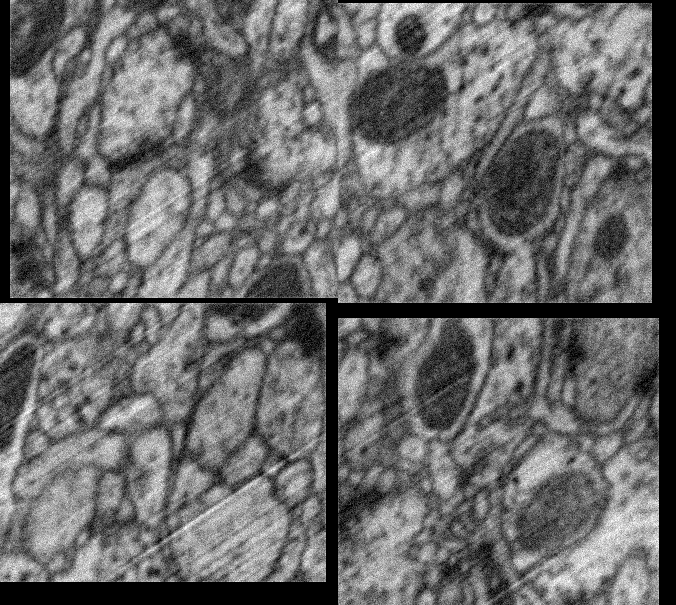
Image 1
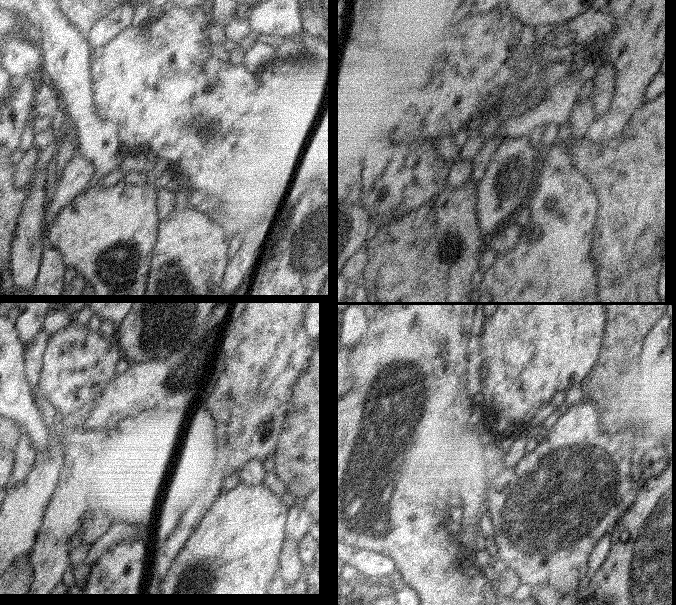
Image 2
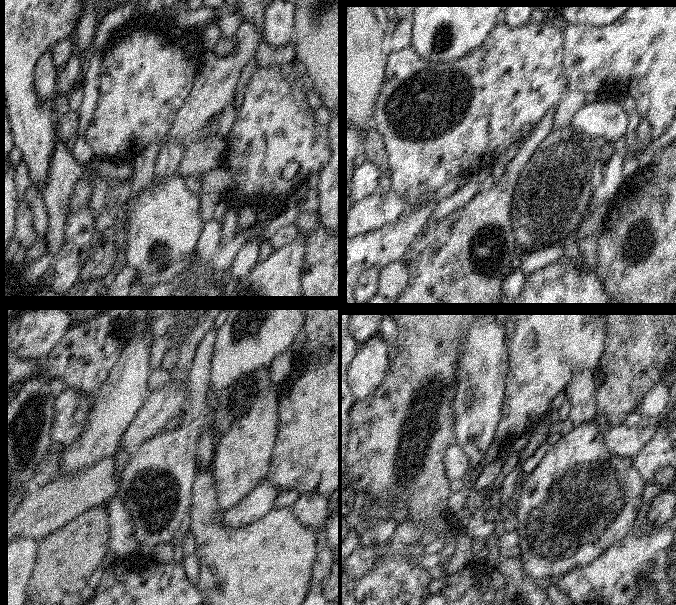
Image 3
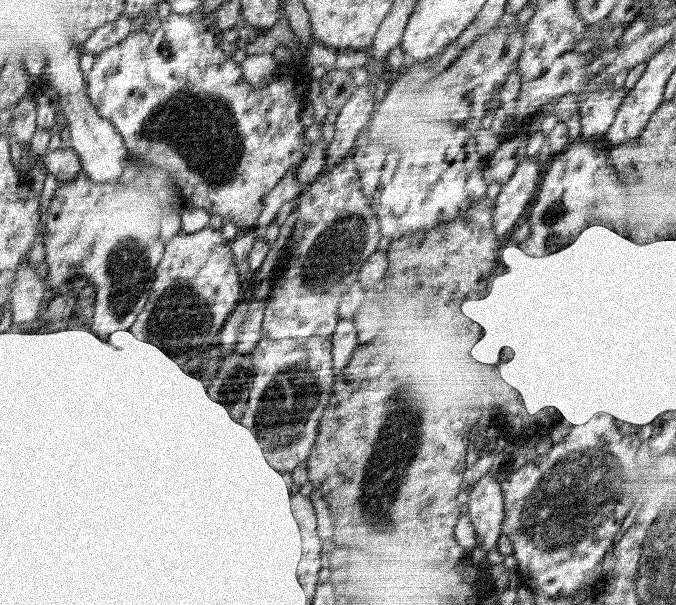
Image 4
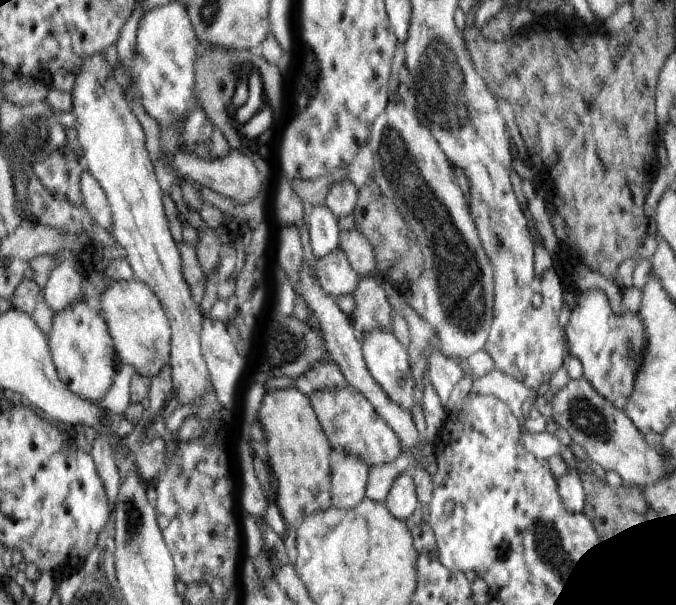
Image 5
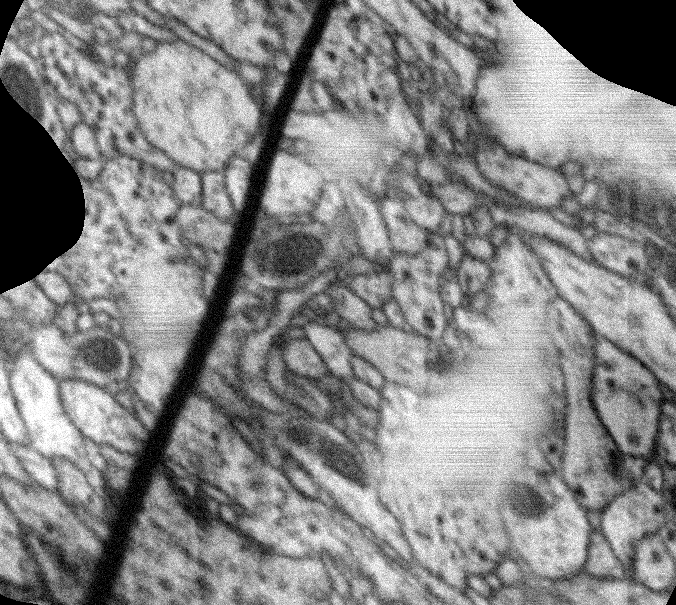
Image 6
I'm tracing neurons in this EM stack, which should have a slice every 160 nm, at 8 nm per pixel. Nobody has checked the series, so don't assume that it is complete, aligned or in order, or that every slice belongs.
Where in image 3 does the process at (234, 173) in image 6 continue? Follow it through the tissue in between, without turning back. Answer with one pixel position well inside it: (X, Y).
(260, 503)

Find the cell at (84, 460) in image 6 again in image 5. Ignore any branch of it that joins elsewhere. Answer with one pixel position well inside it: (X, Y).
(664, 391)

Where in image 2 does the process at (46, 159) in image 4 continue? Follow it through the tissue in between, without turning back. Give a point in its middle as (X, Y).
(78, 172)

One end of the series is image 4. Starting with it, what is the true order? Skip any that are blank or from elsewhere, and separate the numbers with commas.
4, 2, 3, 1, 5, 6

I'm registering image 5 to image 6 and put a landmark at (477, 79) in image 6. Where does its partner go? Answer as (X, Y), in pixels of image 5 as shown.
(103, 405)

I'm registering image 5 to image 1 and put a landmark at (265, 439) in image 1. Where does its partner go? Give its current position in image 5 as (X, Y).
(350, 469)

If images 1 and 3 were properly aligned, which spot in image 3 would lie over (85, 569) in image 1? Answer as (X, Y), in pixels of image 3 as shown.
(106, 599)

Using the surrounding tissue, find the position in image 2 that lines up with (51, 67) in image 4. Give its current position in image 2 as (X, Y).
(52, 63)

